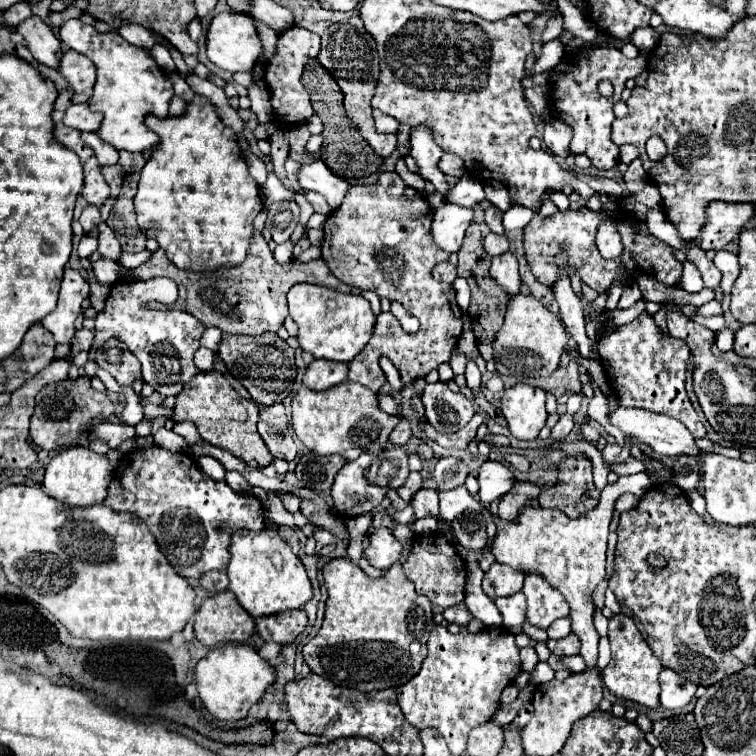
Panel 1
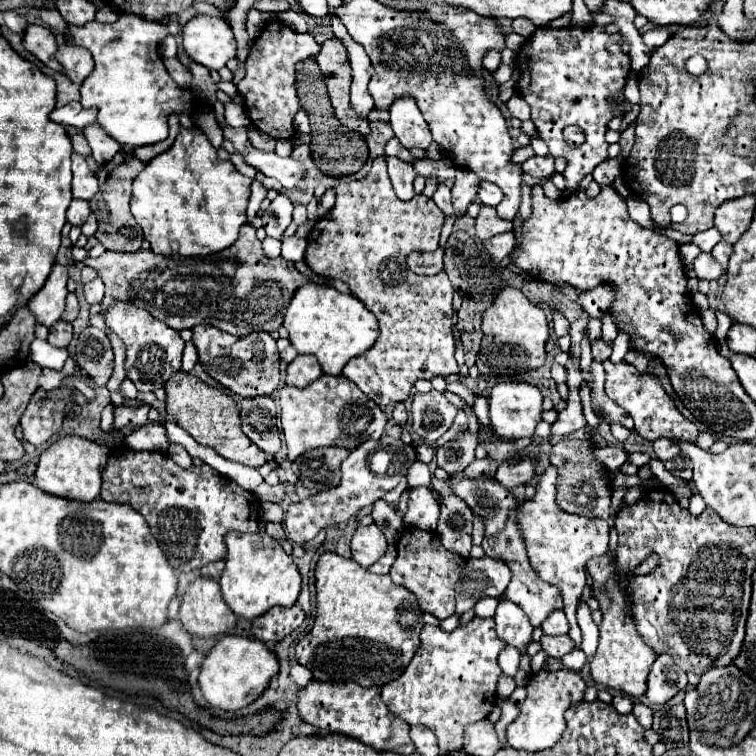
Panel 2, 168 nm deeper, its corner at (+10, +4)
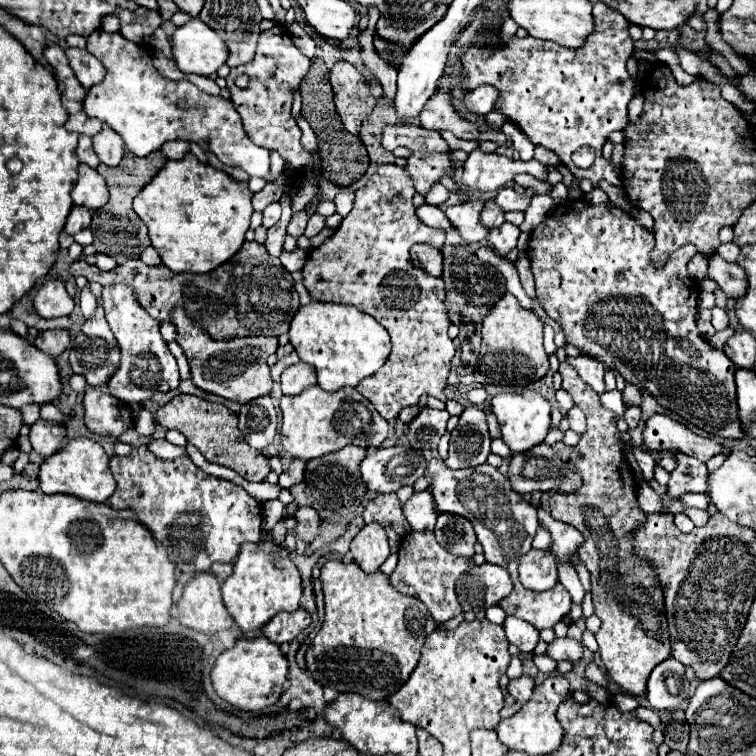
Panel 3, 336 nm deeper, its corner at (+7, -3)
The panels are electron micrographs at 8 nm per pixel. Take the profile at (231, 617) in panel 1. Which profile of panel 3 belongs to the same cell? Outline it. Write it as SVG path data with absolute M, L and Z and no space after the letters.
M198 573L192 577L192 581L186 583L182 599L178 601L178 621L194 631L206 633L206 635L214 635L222 629L230 629L234 625L234 619L228 615L224 603L222 603L222 595L220 595L220 583L212 573Z

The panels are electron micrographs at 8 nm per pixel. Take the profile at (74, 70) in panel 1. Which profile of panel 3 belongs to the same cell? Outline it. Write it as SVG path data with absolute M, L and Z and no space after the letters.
M66 49L66 57L68 57L68 63L76 75L76 79L82 83L84 89L90 89L92 85L100 83L106 75L106 69L104 65L94 57L90 55L86 49Z

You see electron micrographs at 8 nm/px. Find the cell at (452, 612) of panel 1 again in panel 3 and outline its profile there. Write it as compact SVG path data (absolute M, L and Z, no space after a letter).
M482 563L458 579L456 593L462 611L486 611L512 591L512 579L504 567Z

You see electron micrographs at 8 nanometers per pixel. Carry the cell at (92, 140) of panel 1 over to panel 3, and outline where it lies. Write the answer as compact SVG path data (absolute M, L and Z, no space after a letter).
M104 125L104 129L92 137L94 143L94 151L100 157L102 163L106 165L118 165L122 155L124 155L124 143L120 139L120 135L116 131L112 131L108 125Z

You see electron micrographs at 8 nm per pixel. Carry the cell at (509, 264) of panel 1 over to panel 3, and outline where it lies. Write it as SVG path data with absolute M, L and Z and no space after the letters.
M504 223L496 229L490 229L488 233L488 243L502 255L506 257L514 247L516 247L516 241L518 241L518 235L520 235L520 229L512 223Z

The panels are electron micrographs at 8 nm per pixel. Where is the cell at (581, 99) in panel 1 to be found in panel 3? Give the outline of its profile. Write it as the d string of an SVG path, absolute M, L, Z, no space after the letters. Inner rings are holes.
M606 29L602 33L588 35L584 45L578 49L568 49L558 43L542 41L534 37L514 39L510 43L502 43L498 37L492 37L484 45L478 45L476 49L472 47L460 53L460 61L466 75L464 87L474 89L484 83L494 85L500 91L500 97L494 109L502 111L510 121L514 121L534 145L542 145L554 151L560 157L560 161L574 173L576 179L590 179L592 183L606 179L608 183L620 185L622 175L612 161L602 157L602 145L606 143L612 131L620 131L628 125L628 103L634 97L634 79L626 71L626 61L630 59L634 51L634 41L630 39L628 31ZM484 45L492 45L496 47L496 51L488 51L484 49ZM582 145L590 145L596 151L596 161L588 169L574 167L572 163L572 153Z

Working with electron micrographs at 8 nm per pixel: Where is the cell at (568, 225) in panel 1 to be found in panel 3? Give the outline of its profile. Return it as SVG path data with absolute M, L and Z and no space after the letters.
M568 199L530 233L528 257L538 301L542 301L548 315L562 325L568 343L606 365L614 365L626 381L648 389L668 411L678 413L710 435L746 439L736 403L736 367L732 367L726 355L714 349L696 327L700 289L686 271L686 263L696 255L696 247L680 247L660 267L656 267L650 257L652 249L654 235L642 229L626 211L610 203L592 205L582 199Z

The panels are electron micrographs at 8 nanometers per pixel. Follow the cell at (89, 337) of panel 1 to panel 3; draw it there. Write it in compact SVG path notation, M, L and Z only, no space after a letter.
M50 329L50 331L42 331L34 345L48 353L50 357L58 357L62 351L66 351L66 347L70 345L70 333L66 329Z

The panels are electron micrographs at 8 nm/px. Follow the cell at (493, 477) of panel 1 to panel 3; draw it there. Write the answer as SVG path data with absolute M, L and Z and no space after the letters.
M544 443L512 455L508 479L512 489L520 495L532 491L572 491L582 483L574 467L562 461L558 453Z

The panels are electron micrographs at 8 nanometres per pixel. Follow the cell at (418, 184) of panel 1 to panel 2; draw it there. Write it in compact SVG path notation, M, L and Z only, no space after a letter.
M387 158L389 166L389 178L393 182L393 190L399 200L411 200L413 198L413 180L417 172L413 170L413 164L403 162L399 158Z

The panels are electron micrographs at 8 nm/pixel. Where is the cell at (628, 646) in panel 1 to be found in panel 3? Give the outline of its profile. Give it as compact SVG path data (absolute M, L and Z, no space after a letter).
M562 361L558 371L562 375L562 389L568 391L574 405L584 411L588 425L568 459L568 463L576 467L576 473L580 473L582 487L572 493L552 493L550 515L576 527L584 535L578 557L592 575L594 609L602 619L596 641L600 645L606 677L622 691L640 697L646 693L646 681L652 669L670 657L670 643L664 597L656 583L656 575L652 575L652 569L646 563L640 563L640 559L632 555L630 533L632 527L644 519L644 513L636 503L636 479L618 445L620 433L612 423L616 415L600 405L598 393L578 377L568 361Z

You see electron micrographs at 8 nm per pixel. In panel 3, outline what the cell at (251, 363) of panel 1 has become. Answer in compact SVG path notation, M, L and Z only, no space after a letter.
M180 311L172 315L172 323L178 329L178 345L184 349L190 361L192 381L196 387L208 393L220 395L224 399L230 399L230 401L238 401L238 403L248 403L252 399L270 395L274 381L270 377L270 367L266 359L278 349L276 337L248 337L248 339L216 341L208 333L204 333L202 327L196 327L186 315L180 315Z

